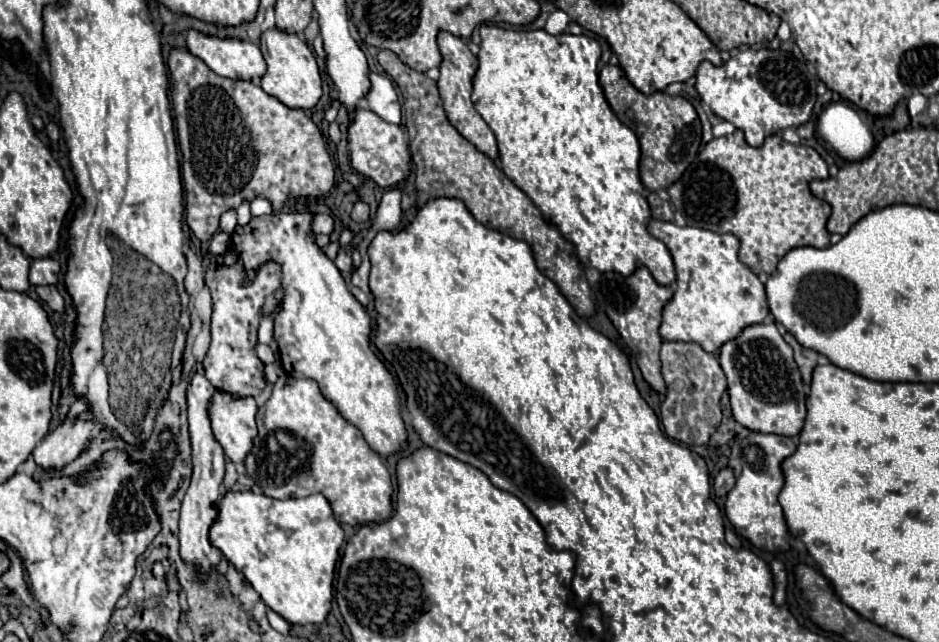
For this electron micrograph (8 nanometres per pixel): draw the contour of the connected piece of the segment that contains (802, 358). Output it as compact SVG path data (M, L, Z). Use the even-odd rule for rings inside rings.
M790 332L784 334L784 340L786 340L786 342L792 346L792 350L794 350L794 360L796 360L796 364L798 364L800 372L802 372L802 382L804 382L806 386L810 386L810 382L812 382L812 370L818 366L818 354L816 354L814 350L802 348Z

